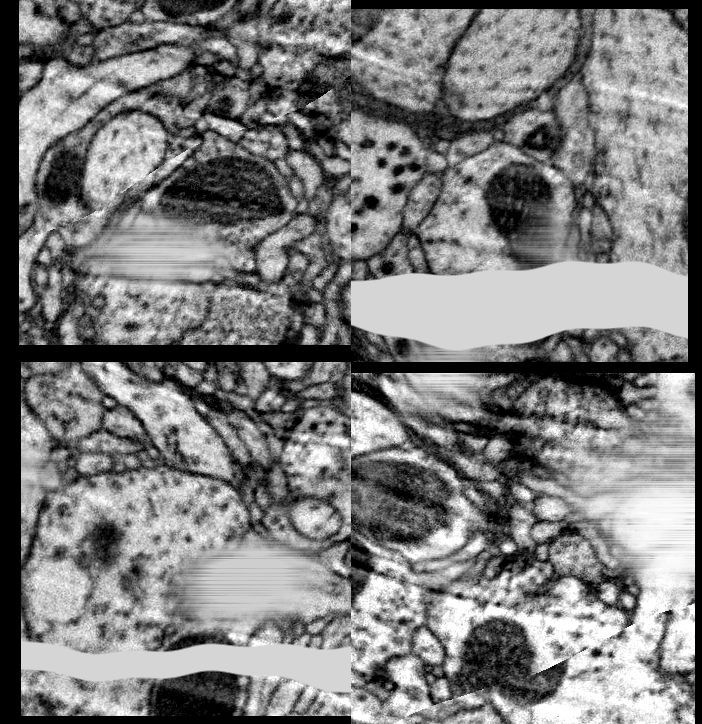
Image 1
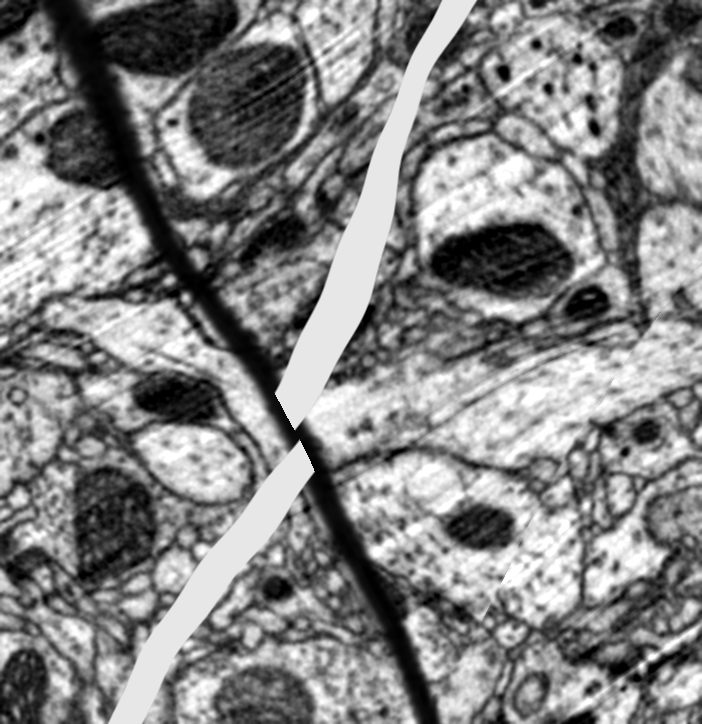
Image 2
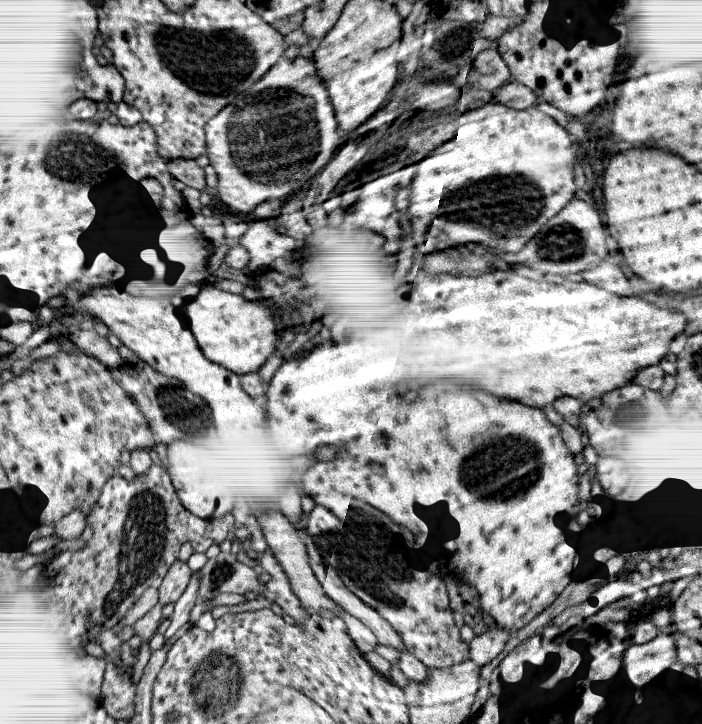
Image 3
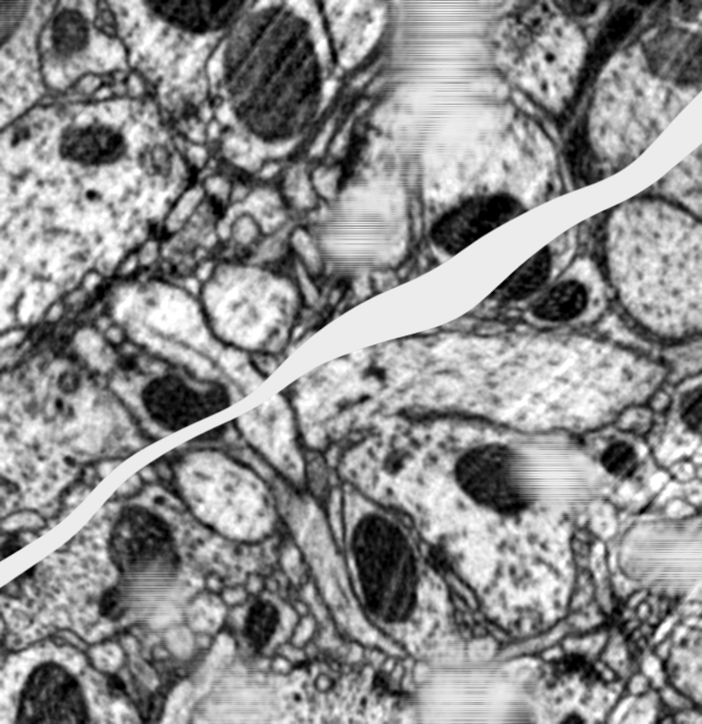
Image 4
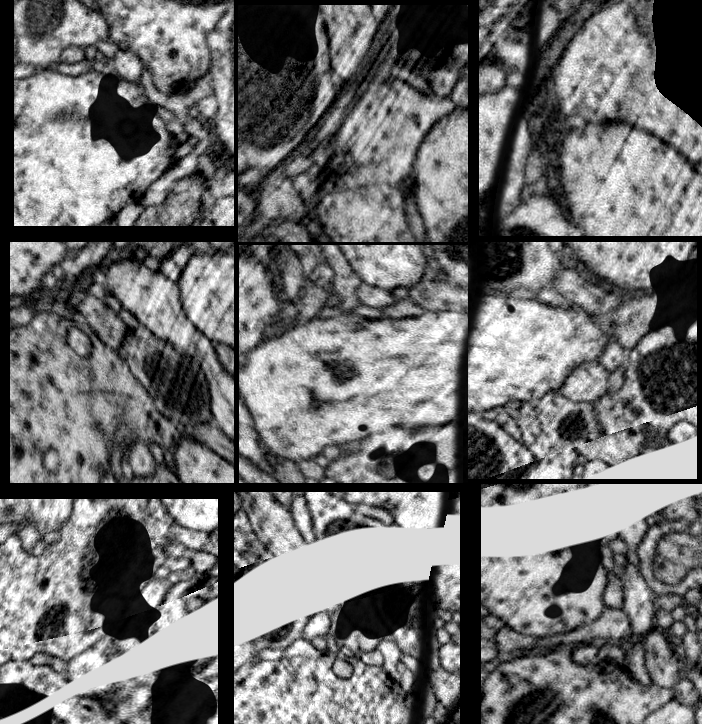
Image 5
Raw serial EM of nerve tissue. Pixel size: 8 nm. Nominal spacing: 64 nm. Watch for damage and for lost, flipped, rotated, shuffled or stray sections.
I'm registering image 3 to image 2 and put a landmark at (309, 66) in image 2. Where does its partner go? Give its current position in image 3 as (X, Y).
(327, 99)

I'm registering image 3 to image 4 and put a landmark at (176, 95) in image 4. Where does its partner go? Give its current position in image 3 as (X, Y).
(170, 139)

